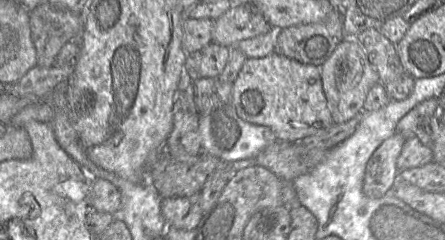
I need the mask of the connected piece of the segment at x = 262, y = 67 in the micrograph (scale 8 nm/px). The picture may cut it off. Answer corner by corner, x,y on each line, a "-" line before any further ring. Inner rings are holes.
272,52
262,58
247,58
232,85
232,103
238,116
249,123
269,127
278,141
296,142
313,136
333,124
323,91
321,68
303,64

